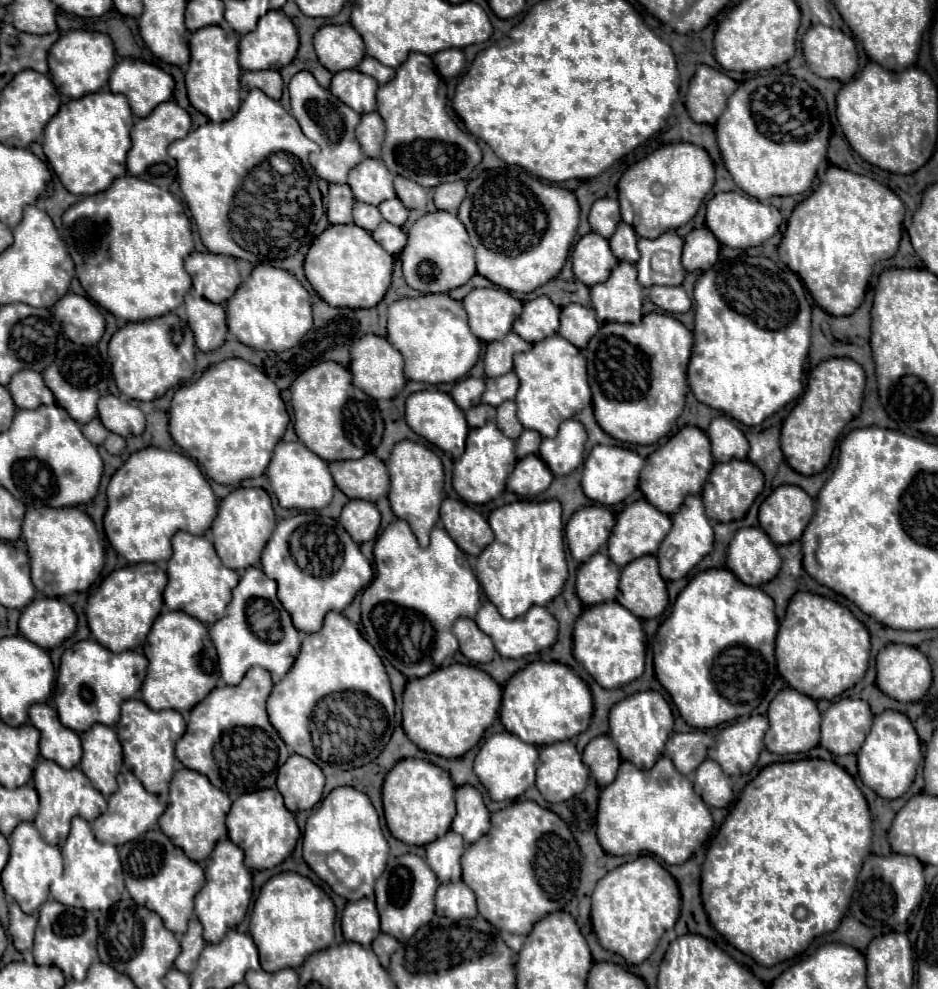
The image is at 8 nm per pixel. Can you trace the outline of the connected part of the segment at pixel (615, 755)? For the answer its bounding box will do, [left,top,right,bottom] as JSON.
[582,735,620,787]

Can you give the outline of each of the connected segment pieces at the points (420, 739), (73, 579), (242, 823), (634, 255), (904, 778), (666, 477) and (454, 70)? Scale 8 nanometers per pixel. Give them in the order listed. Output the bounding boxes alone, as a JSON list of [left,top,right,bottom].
[[402,663,502,759],[22,507,104,597],[226,789,300,869],[608,223,640,263],[858,711,922,799],[640,425,714,515],[432,49,466,79]]

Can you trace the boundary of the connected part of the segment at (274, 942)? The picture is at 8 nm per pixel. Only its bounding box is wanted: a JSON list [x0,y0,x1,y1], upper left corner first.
[250,871,336,973]

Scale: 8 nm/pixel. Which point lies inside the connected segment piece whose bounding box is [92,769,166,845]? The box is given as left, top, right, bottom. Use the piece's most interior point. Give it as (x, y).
(132, 811)

